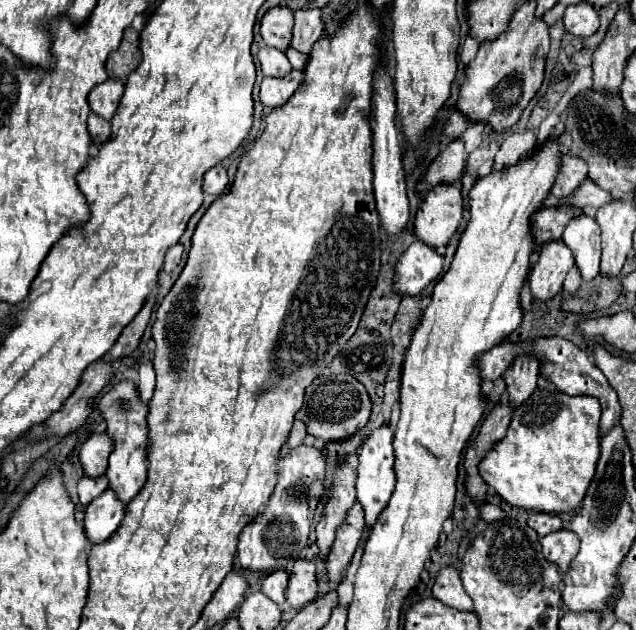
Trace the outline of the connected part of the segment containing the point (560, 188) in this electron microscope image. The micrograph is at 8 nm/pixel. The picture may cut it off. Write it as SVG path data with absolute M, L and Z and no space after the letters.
M563 152L561 164L559 164L559 174L551 188L551 194L557 198L569 196L585 178L587 178L587 164L581 158L577 158L569 152Z

